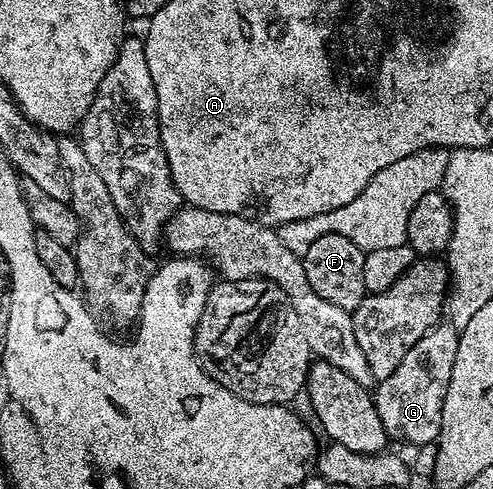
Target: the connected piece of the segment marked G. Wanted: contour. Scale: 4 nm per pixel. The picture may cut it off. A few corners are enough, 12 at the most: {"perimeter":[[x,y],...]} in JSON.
{"perimeter":[[459,332],[425,333],[373,391],[392,440],[438,440]]}

